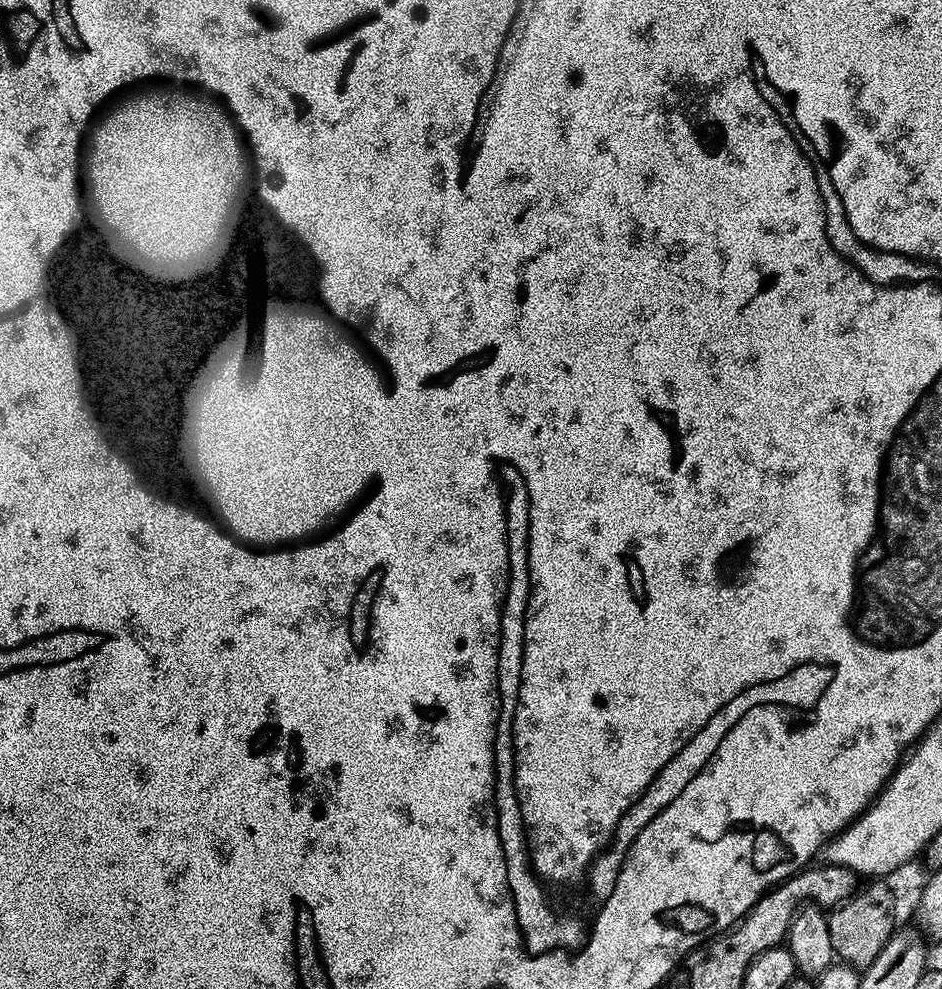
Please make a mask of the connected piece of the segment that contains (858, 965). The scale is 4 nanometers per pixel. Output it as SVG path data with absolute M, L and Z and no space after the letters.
M884 880L867 884L870 885L859 889L855 896L833 909L827 917L835 955L857 970L869 968L873 964L874 958L878 958L896 930L894 898L889 886Z

